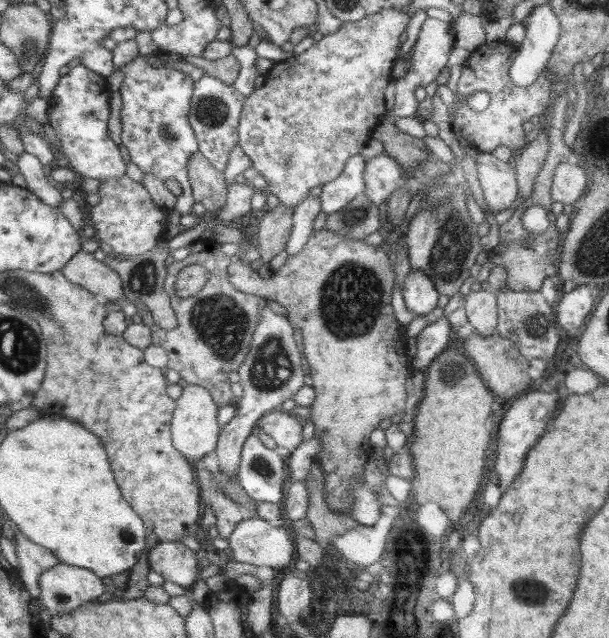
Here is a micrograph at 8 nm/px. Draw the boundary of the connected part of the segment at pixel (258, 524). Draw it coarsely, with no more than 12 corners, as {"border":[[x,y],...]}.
{"border":[[254,516],[227,538],[235,562],[286,572],[292,531]]}

